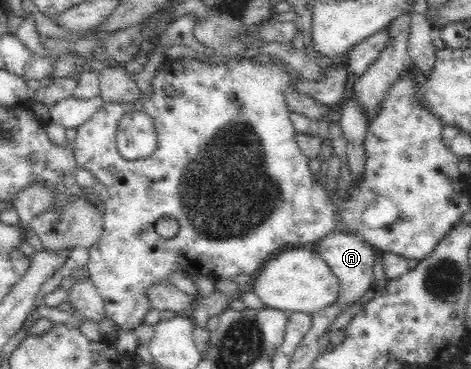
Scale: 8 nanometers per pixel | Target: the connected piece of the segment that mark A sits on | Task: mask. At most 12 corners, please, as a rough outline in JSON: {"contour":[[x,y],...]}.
{"contour":[[352,232],[316,244],[339,280],[337,302],[360,300],[374,279],[376,248]]}

